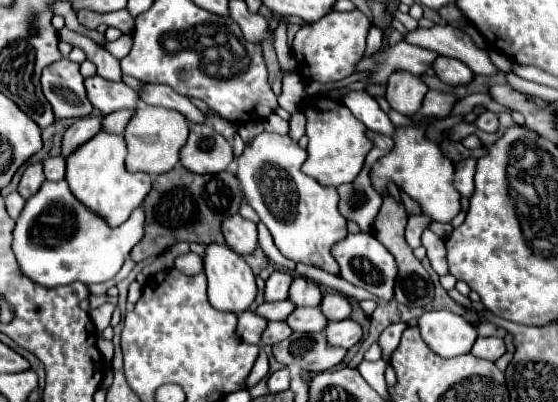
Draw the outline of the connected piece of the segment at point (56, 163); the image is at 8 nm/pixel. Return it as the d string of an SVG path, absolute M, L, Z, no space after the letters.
M54 156L42 162L44 164L44 176L50 182L58 182L64 178L64 170L66 170L66 160L62 156Z

